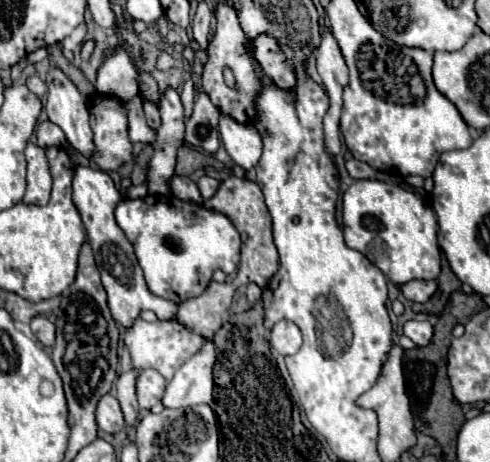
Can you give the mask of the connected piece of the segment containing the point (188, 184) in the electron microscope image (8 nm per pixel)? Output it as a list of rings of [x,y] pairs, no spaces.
[[[174,176],[170,182],[170,188],[172,188],[172,194],[178,196],[180,200],[190,200],[194,204],[202,204],[200,190],[188,176]]]

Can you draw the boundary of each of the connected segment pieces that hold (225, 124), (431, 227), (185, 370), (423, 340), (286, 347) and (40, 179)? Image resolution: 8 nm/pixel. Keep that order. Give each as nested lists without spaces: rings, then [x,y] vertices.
[[[220,114],[220,138],[226,152],[238,166],[250,170],[258,164],[262,154],[262,138],[254,124],[240,124],[234,118]]]
[[[356,180],[342,198],[342,220],[346,244],[362,252],[394,284],[402,286],[414,278],[438,278],[440,248],[436,214],[414,192],[380,180]]]
[[[206,342],[202,352],[186,360],[168,382],[162,404],[164,408],[188,408],[196,404],[210,404],[214,378],[212,366],[216,362],[216,348],[212,342]]]
[[[408,320],[404,324],[404,336],[408,336],[416,346],[426,346],[432,338],[432,324],[428,320]]]
[[[280,320],[274,328],[272,328],[272,336],[270,336],[270,344],[274,350],[278,350],[282,356],[294,354],[300,350],[302,346],[302,332],[294,322],[288,320]]]
[[[28,142],[24,154],[28,162],[28,186],[22,202],[44,206],[50,200],[50,188],[52,188],[52,176],[46,154],[34,142]]]

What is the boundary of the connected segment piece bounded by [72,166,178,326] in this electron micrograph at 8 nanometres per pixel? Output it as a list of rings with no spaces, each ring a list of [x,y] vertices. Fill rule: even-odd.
[[[77,166],[74,169],[72,188],[74,188],[72,200],[82,216],[82,222],[84,222],[86,234],[88,234],[88,242],[90,242],[94,258],[96,258],[96,266],[102,276],[102,284],[108,292],[108,306],[110,306],[114,320],[120,322],[122,326],[130,326],[140,310],[152,310],[160,320],[172,318],[176,314],[178,306],[166,298],[154,296],[148,290],[142,270],[138,266],[138,260],[134,256],[134,248],[126,240],[124,232],[118,228],[118,224],[114,220],[114,208],[118,202],[122,202],[122,192],[114,188],[112,178],[100,169]]]

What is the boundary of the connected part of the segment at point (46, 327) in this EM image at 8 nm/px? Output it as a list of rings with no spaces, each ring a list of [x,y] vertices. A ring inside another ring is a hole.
[[[36,316],[30,322],[30,328],[32,328],[32,332],[34,332],[38,342],[42,342],[44,346],[52,346],[54,344],[54,324],[48,318]]]

